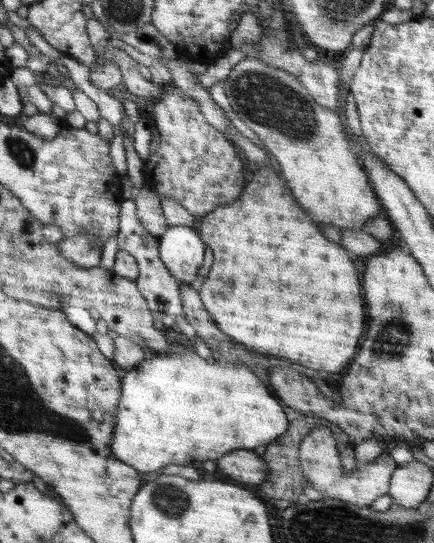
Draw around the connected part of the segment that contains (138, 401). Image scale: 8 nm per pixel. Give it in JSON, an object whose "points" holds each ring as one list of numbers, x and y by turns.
{"points":[[184,349,179,353,170,354,154,354,148,355,134,369,129,370,122,375,121,378,121,395,118,410,116,410,115,425,111,434,109,444,111,454,124,464,129,464,132,468,140,471,142,474,146,472,158,471,167,464,193,464,196,461,212,465,218,458,222,458,225,454,238,449,251,449,257,446,266,446,274,442,287,428,289,420,286,408,280,404,280,400,272,390,266,390,267,384,258,382,258,378,246,368,246,366,234,366,226,360,204,359,200,357,194,349]]}

